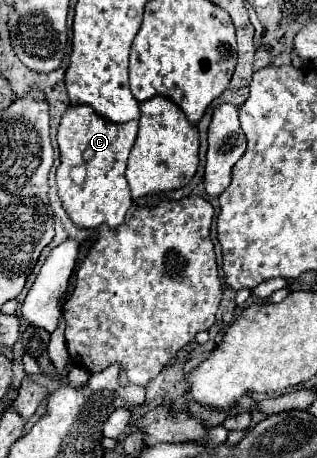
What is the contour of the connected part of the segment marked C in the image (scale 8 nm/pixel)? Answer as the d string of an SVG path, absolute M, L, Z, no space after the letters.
M70 105L58 129L60 167L56 171L58 197L64 211L78 229L96 229L106 223L116 229L132 205L130 189L124 177L130 149L138 135L138 121L110 123L96 115L90 105Z

